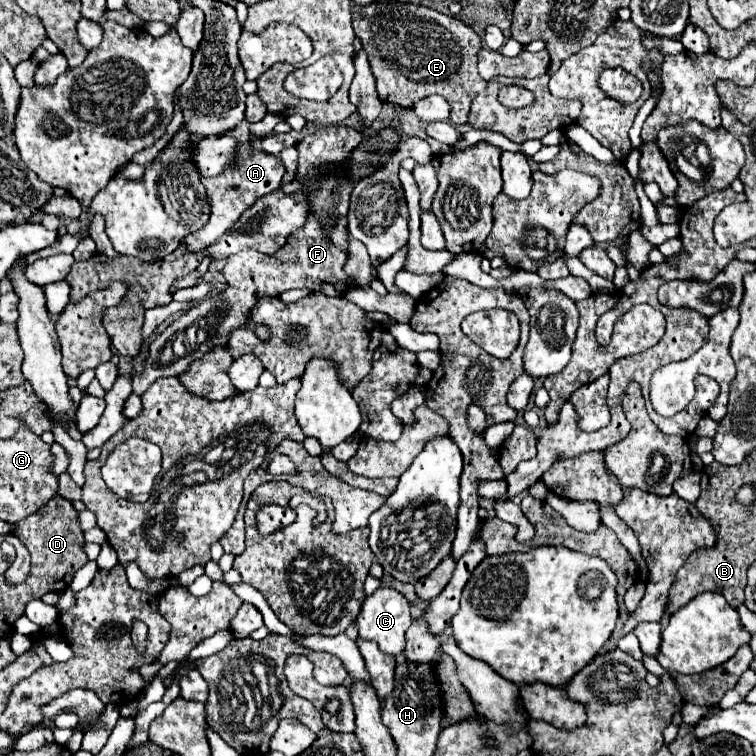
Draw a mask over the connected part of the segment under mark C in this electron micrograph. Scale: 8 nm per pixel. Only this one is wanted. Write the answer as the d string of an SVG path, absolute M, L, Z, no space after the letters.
M378 587L372 595L366 597L362 611L356 619L358 625L358 637L366 639L366 641L374 641L378 643L380 651L384 651L386 655L400 655L404 649L404 633L406 629L412 625L412 617L410 617L410 603L406 601L406 597L402 593L398 593L396 589L390 587Z

